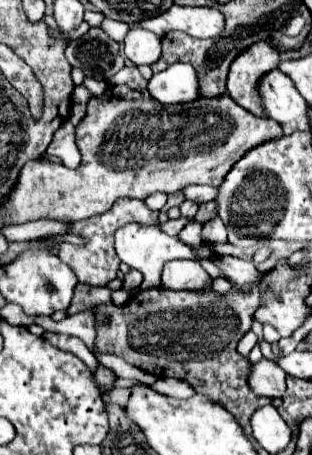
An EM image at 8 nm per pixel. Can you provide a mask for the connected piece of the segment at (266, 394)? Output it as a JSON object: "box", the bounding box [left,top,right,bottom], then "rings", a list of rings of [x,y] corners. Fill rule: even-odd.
{"box":[249,358,285,398],"rings":[[[261,358],[257,364],[251,364],[249,388],[255,396],[263,398],[281,398],[285,392],[285,372],[275,360]]]}

